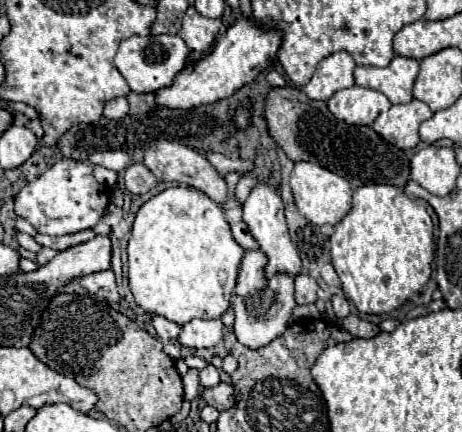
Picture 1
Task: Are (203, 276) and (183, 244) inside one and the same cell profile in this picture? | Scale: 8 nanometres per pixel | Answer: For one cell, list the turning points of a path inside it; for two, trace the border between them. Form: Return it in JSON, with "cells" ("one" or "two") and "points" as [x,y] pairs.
{"cells":"one","points":[[196,260]]}

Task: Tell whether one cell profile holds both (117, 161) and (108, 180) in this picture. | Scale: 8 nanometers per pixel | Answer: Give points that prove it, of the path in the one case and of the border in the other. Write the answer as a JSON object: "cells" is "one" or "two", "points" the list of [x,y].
{"cells":"two","points":[[94,167],[98,165],[103,166],[103,168],[114,170],[116,173],[120,174]]}

